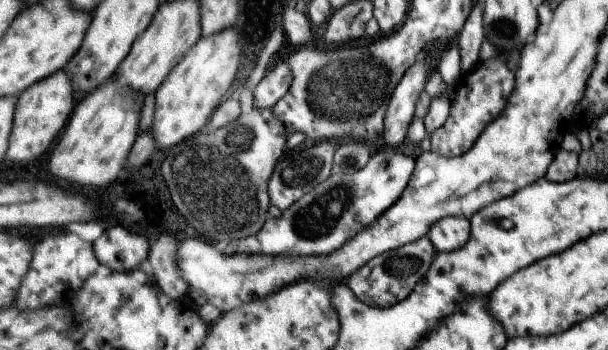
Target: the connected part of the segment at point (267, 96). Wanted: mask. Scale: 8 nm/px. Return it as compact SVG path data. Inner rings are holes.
M276 60L270 65L265 76L254 89L254 106L267 109L278 104L278 101L290 90L293 81L293 70L288 60Z

